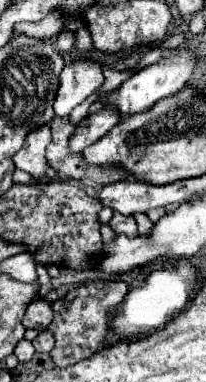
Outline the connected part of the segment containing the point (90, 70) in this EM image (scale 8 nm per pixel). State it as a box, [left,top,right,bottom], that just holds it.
[55,57,103,115]

